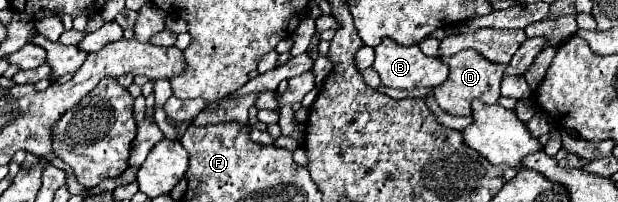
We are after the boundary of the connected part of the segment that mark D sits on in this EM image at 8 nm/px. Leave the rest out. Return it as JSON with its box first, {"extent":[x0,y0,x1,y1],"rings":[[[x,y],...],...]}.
{"extent":[434,50,506,116],"rings":[[[462,50],[454,56],[442,56],[442,62],[450,68],[450,74],[444,84],[434,88],[434,98],[444,112],[456,114],[456,116],[470,116],[470,102],[474,98],[482,100],[484,104],[494,104],[498,100],[500,80],[502,80],[506,66],[490,62],[484,56],[476,54],[474,50]]]}

